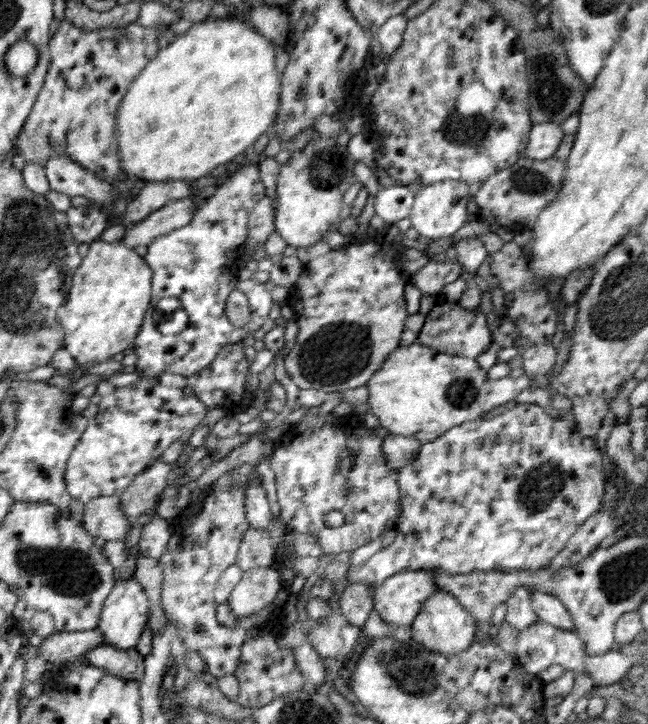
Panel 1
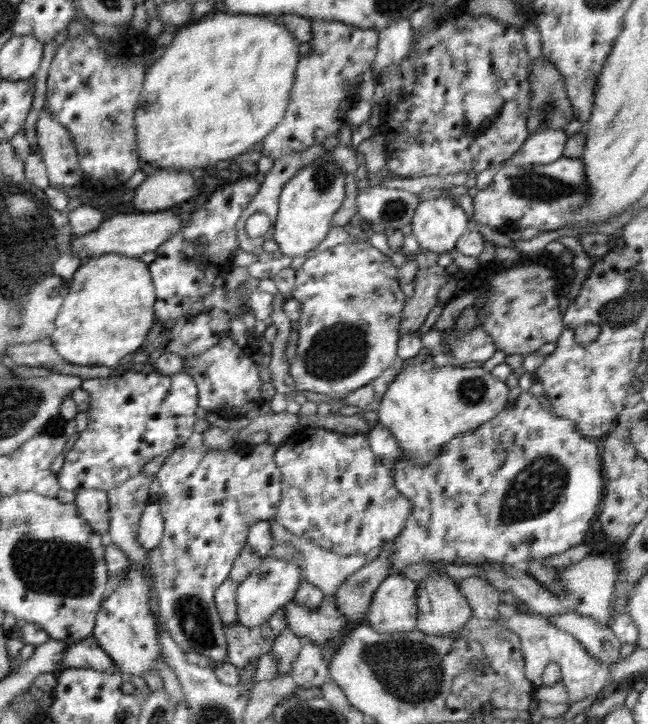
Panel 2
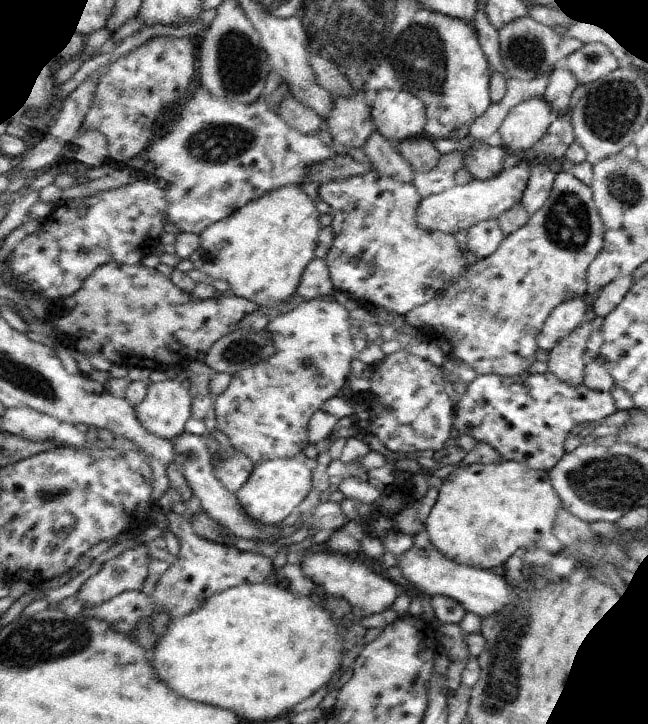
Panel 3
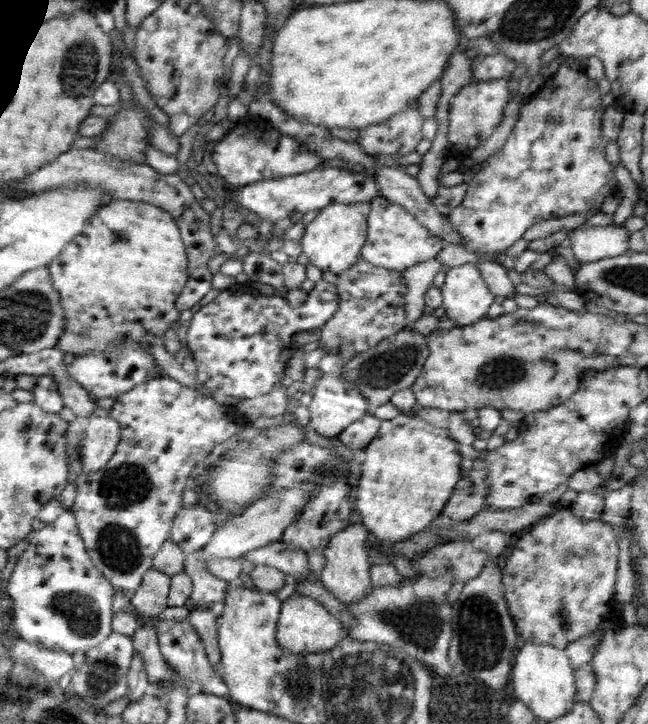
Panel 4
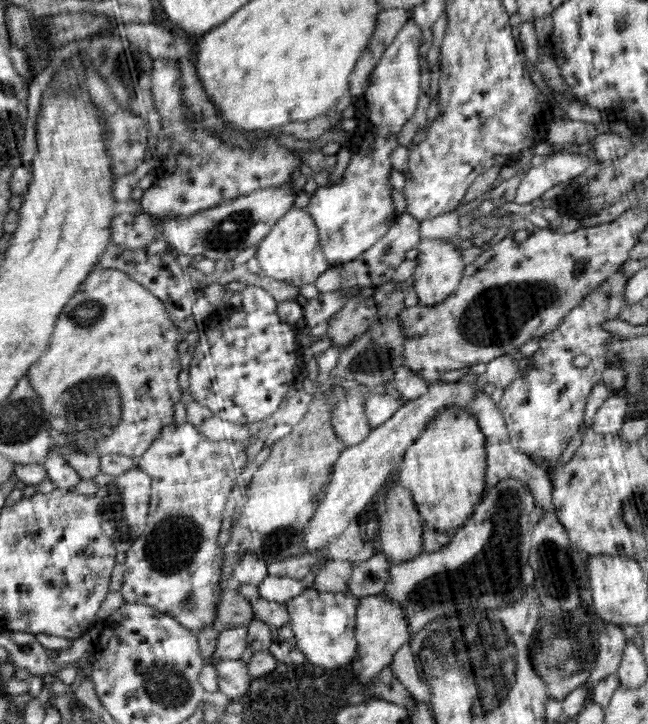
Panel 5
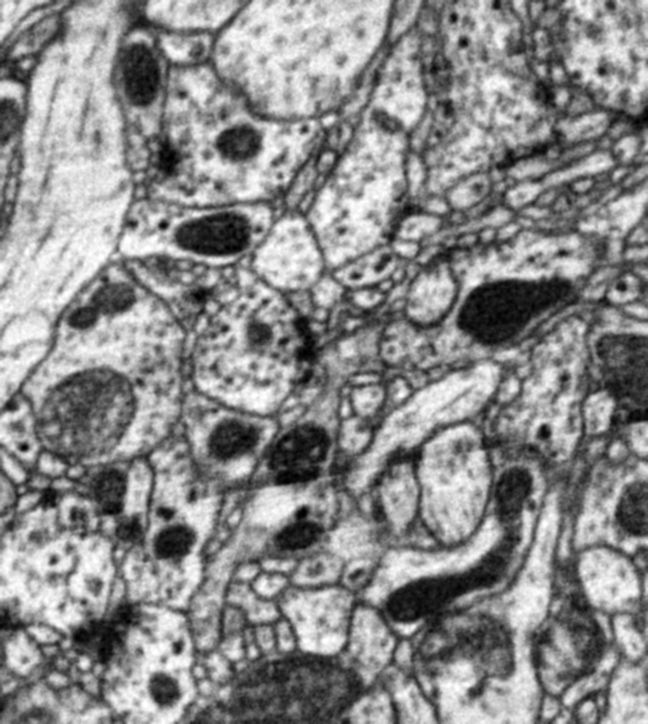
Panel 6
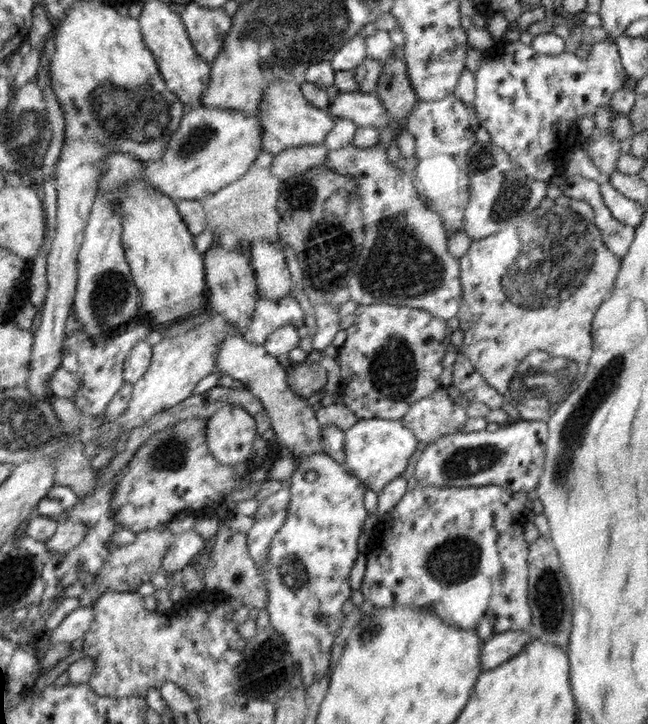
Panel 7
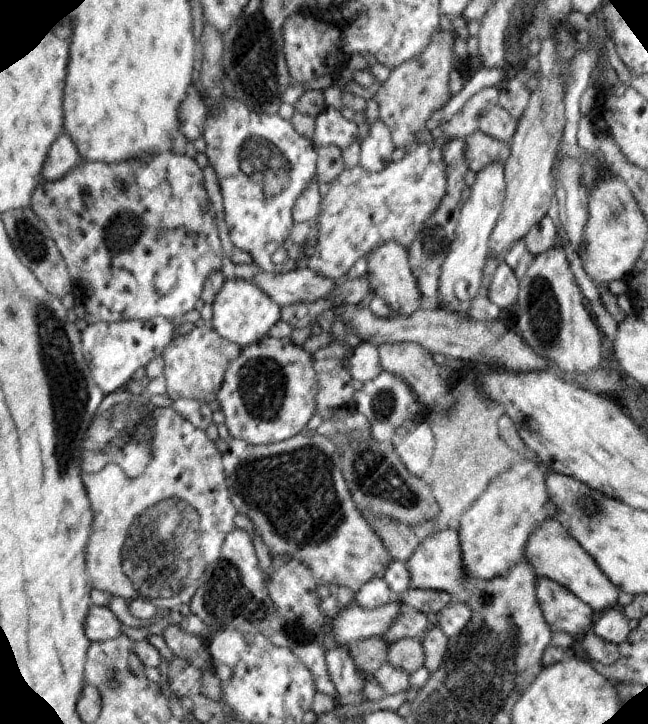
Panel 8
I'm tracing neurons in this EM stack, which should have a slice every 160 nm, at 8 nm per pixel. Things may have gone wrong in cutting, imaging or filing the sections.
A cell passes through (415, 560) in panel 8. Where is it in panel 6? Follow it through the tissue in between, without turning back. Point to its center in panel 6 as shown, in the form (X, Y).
(321, 618)

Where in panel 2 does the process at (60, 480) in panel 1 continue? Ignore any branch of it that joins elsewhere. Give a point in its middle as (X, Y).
(29, 468)

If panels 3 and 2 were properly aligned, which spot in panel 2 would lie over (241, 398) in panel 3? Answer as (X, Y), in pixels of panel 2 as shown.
(376, 288)

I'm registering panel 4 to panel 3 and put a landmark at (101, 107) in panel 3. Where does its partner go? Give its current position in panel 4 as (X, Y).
(601, 558)

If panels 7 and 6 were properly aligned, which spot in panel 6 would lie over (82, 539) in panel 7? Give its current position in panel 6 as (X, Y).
(597, 239)

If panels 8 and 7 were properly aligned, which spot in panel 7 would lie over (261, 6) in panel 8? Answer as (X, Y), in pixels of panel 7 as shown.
(234, 712)

